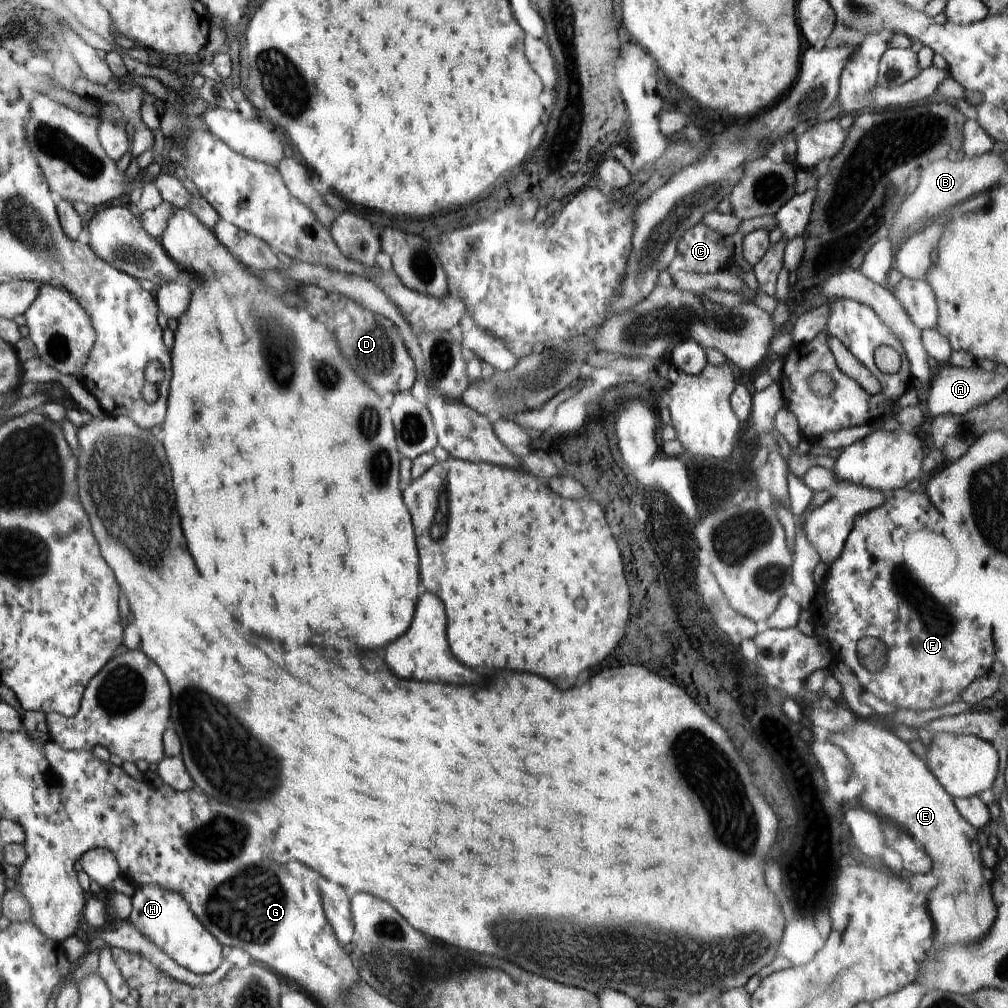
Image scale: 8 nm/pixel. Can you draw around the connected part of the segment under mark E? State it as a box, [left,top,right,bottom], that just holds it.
[827,717,996,957]

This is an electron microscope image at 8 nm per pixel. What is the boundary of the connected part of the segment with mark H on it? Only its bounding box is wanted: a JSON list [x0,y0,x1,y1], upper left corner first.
[127,884,222,974]

